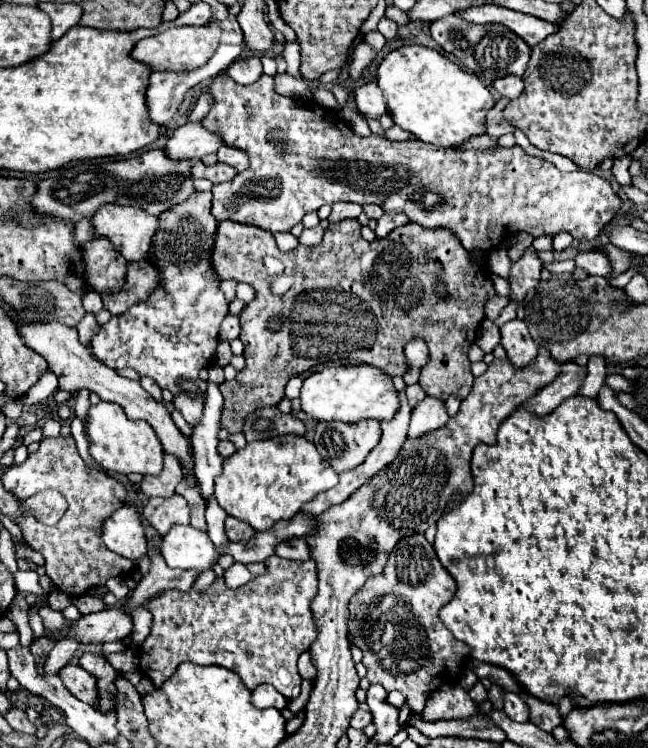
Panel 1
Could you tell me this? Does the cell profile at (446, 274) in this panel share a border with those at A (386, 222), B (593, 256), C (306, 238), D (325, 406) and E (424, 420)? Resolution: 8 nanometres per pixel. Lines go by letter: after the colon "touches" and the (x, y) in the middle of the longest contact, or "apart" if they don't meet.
A: touches (391, 231)
B: apart
C: touches (316, 244)
D: touches (369, 365)
E: touches (435, 397)

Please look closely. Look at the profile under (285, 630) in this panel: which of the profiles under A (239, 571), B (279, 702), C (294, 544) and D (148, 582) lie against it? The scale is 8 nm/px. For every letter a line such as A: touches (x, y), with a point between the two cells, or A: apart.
A: touches (236, 587)
B: touches (274, 687)
C: touches (290, 559)
D: touches (167, 589)

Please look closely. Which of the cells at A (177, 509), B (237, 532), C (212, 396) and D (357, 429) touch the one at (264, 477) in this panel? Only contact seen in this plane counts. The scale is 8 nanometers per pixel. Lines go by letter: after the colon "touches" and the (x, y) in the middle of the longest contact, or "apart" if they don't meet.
A: apart
B: touches (243, 521)
C: touches (216, 476)
D: touches (323, 458)

